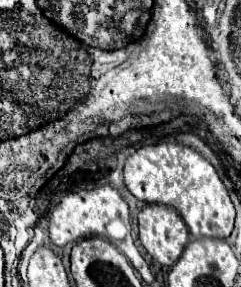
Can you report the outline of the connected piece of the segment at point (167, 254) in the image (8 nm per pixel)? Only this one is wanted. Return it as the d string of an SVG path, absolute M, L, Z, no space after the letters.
M148 204L138 214L140 242L146 252L162 266L172 266L186 242L188 228L180 214L164 204Z

